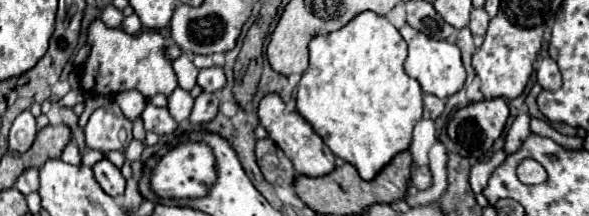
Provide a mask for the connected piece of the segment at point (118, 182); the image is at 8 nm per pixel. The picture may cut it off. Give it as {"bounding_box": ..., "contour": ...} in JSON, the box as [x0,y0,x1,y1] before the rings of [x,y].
{"bounding_box":[93,158,125,196],"contour":[[[107,158],[99,160],[93,166],[95,172],[95,180],[101,184],[101,188],[109,194],[109,196],[119,196],[125,190],[125,178],[121,176],[119,168],[115,168]]]}

